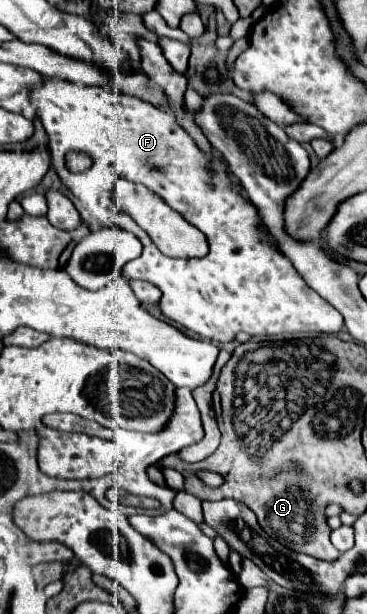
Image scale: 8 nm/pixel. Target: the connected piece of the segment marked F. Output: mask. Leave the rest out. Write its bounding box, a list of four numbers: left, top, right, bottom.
[29,77,343,343]

